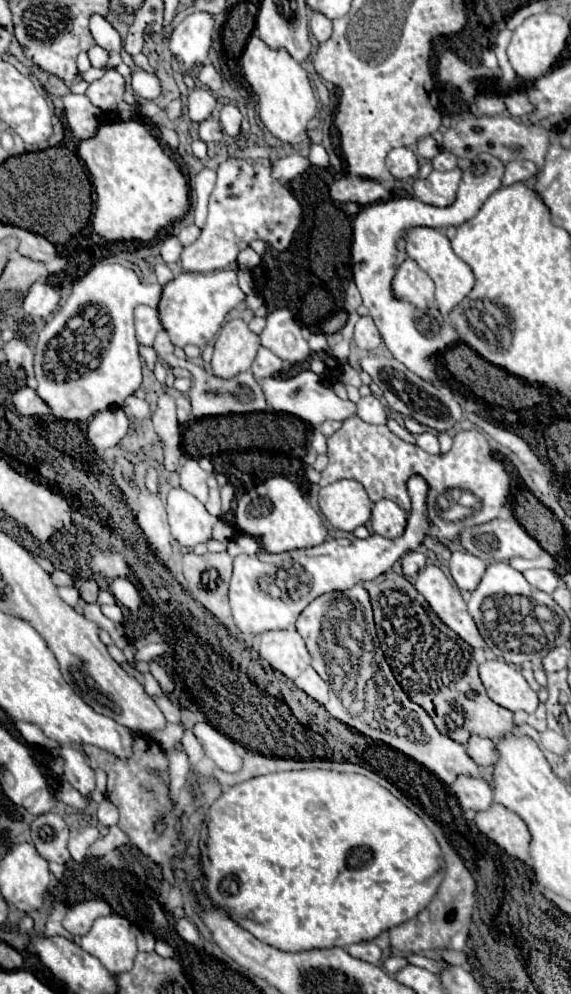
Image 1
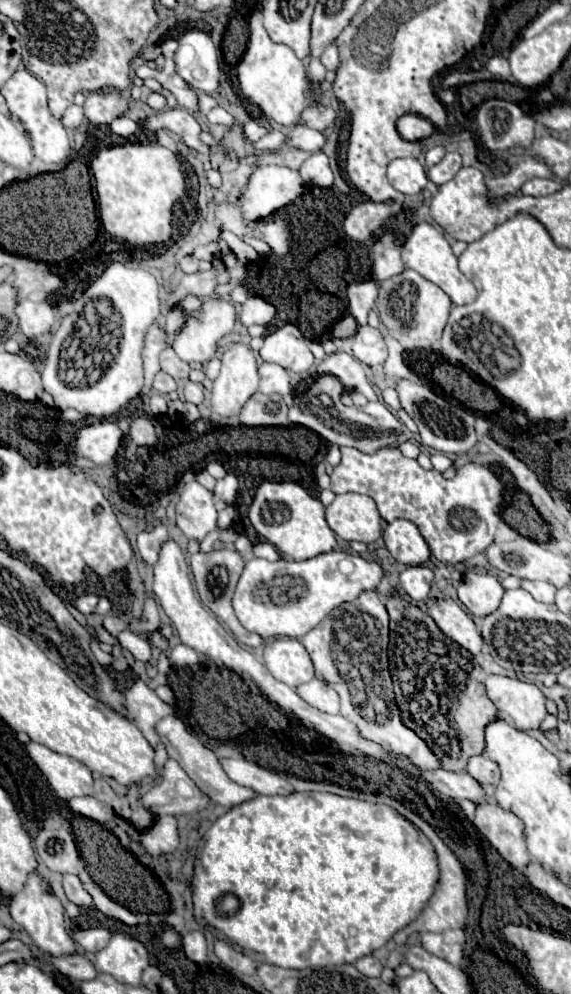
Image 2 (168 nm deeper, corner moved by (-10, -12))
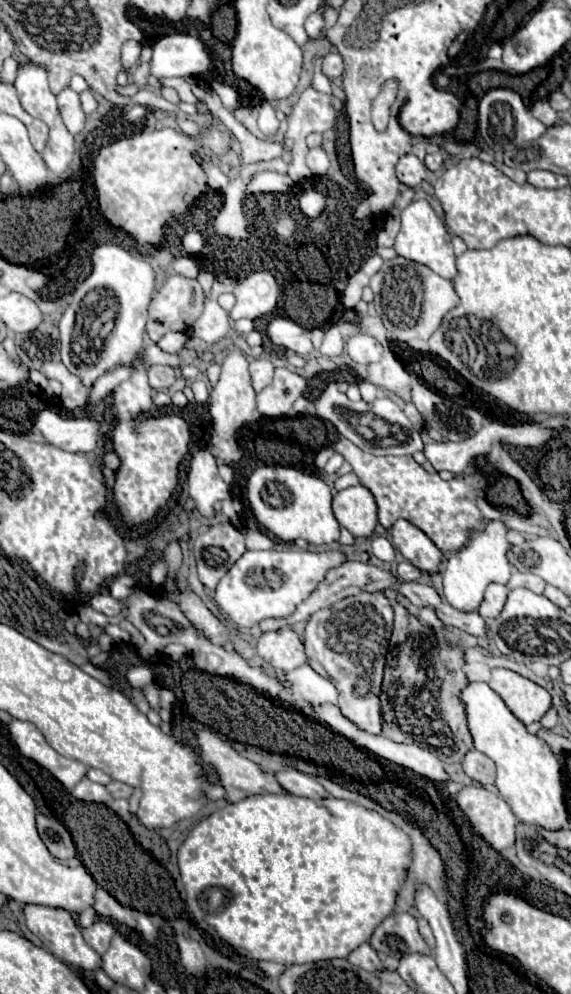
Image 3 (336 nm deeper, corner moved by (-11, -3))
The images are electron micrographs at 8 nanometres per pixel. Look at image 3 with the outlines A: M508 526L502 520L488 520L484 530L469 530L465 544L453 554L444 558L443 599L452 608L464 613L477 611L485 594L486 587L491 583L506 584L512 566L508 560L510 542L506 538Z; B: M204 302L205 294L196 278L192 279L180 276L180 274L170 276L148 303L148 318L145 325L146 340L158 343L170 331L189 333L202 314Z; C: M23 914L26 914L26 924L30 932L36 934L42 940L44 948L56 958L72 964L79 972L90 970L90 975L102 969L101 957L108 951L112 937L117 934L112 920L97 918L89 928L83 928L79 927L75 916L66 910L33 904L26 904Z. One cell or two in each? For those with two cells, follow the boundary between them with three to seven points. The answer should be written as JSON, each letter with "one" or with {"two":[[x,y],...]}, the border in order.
{"A":"one","B":"one","C":{"two":[[81,927],[80,931],[83,940],[101,956]]}}

